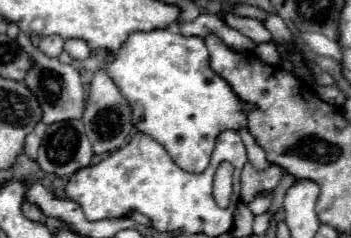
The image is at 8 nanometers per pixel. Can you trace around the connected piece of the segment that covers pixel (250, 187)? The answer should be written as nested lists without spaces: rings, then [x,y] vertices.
[[[246,162],[244,170],[242,170],[242,202],[250,204],[256,194],[274,190],[282,176],[284,176],[284,170],[278,166],[268,166],[266,170],[256,170],[250,162]]]

